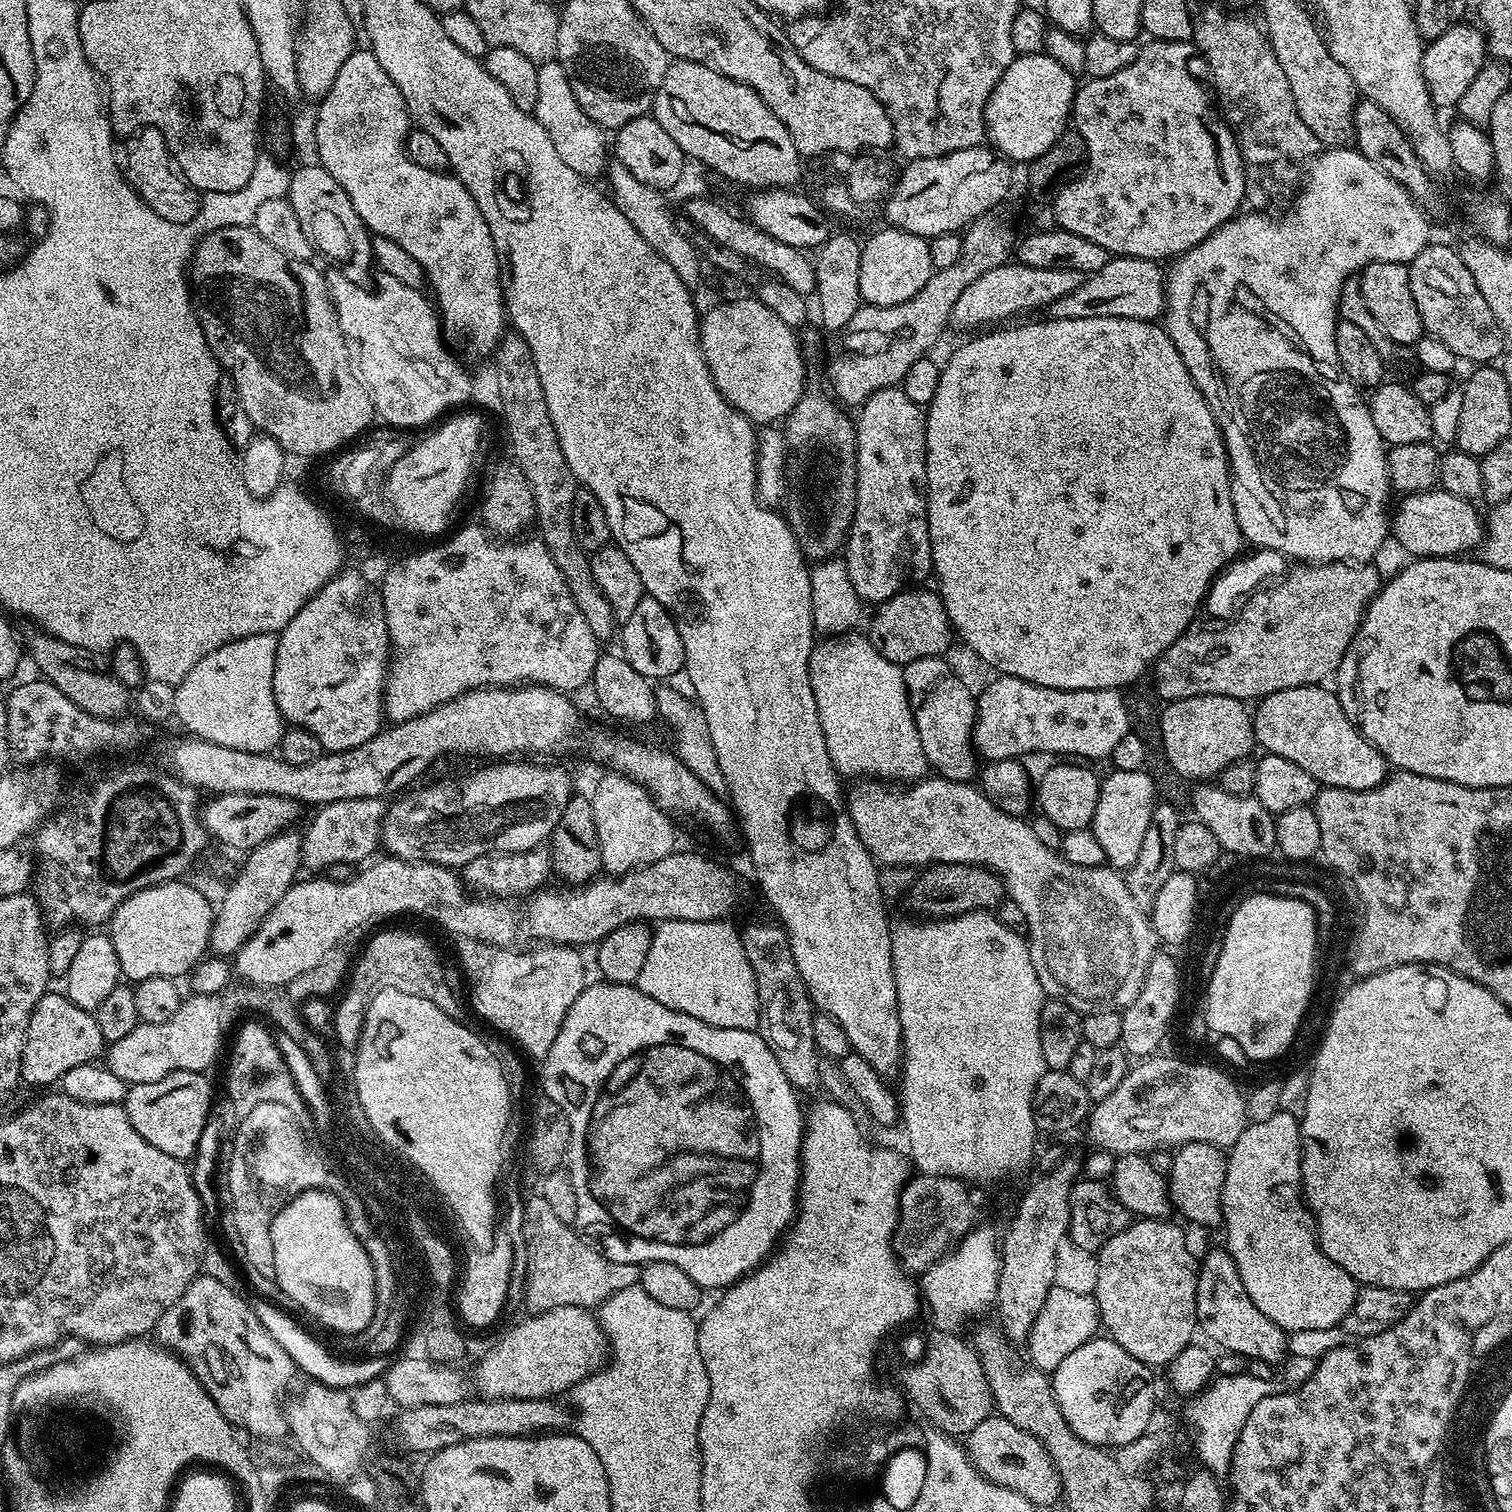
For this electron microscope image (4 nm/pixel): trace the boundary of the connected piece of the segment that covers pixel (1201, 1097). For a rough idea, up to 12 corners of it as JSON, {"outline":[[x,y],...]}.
{"outline":[[1153,1054],[1089,1111],[1117,1156],[1231,1149],[1245,1093],[1220,1068]]}

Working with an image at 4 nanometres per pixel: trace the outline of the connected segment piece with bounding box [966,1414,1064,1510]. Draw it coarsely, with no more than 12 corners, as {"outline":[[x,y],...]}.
{"outline":[[991,1414],[966,1435],[990,1482],[1041,1510],[1064,1491],[1046,1446]]}

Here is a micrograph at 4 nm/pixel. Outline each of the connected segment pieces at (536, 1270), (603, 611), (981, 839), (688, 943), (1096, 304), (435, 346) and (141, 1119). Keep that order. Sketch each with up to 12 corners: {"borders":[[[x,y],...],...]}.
{"borders":[[[546,1198],[524,1201],[529,1313],[596,1310],[640,1283]],[[515,330],[494,353],[511,459],[538,539],[597,642],[617,635],[576,536],[578,481],[558,446],[534,354]],[[864,778],[877,865],[973,864],[1022,909],[1034,974],[1123,1010],[1158,950],[1111,866],[1066,862],[975,783]],[[655,925],[638,986],[710,1026],[758,1029],[737,925]],[[1112,256],[1048,305],[1054,320],[1164,311],[1165,269]],[[383,274],[326,279],[375,415],[467,405],[433,301]],[[201,1072],[131,1085],[130,1126],[162,1153],[196,1153],[212,1110]]]}

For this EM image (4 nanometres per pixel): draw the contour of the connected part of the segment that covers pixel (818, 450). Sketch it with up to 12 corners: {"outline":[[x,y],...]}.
{"outline":[[827,391],[782,424],[804,559],[835,557],[856,509],[856,426]]}

